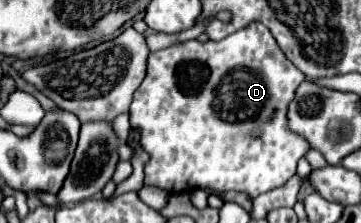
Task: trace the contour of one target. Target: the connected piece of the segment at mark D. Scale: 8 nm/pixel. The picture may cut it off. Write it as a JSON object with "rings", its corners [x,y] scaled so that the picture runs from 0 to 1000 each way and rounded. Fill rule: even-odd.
{"rings":[[[701,94],[612,184],[512,184],[418,238],[407,345],[374,408],[357,498],[363,570],[391,587],[391,659],[413,686],[402,830],[429,830],[468,865],[535,857],[540,839],[584,839],[596,857],[645,848],[679,857],[695,883],[789,830],[817,785],[823,722],[856,677],[856,641],[789,570],[795,471],[839,354],[845,336],[784,247],[751,139],[723,94]]]}

